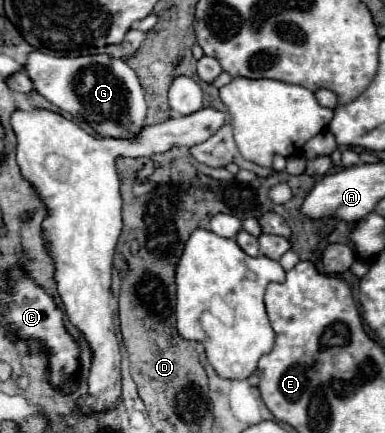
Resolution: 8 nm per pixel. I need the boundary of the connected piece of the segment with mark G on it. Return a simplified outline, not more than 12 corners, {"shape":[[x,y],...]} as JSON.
{"shape":[[31,52],[33,88],[103,138],[135,138],[147,102],[121,58]]}

